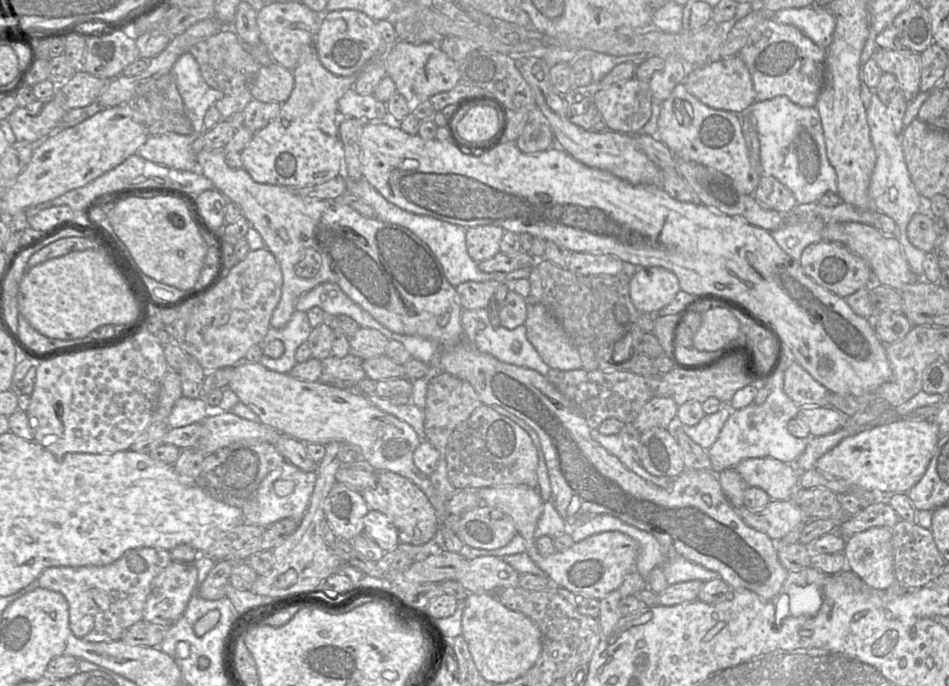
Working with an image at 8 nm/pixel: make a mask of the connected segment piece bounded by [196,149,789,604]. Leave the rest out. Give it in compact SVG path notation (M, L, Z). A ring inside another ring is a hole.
M223 149L202 150L196 155L196 159L198 162L199 171L205 177L211 180L211 182L214 185L214 189L217 189L227 199L239 205L243 216L249 221L250 226L254 227L259 232L264 241L265 248L271 251L271 253L275 256L280 265L281 272L283 275L282 294L278 305L272 313L270 319L270 327L284 327L296 310L296 302L298 298L304 293L308 292L309 290L313 289L315 286L321 283L331 282L337 284L352 301L354 301L356 304L358 304L360 307L366 310L375 320L377 320L380 324L382 324L390 331L400 335L417 335L438 343L439 347L442 349L441 366L443 372L447 372L455 377L468 381L479 395L482 404L488 406L498 405L504 408L508 412L523 420L536 432L540 439L542 451L544 453L544 458L548 469L548 476L551 485L551 502L553 503L555 509L557 510L561 518L567 524L568 529L570 529L571 526L584 524L580 523L580 517L582 517L583 515L611 515L640 530L644 530L651 533L658 540L661 547L665 550L667 556L679 555L693 563L703 566L708 570L717 572L720 575L720 579L726 582L733 590L747 590L757 594L760 598L765 600L773 600L774 598L778 598L778 600L776 600L775 602L776 604L779 602L779 596L782 594L782 587L789 571L779 561L777 553L777 543L776 541L770 539L766 534L756 531L744 523L744 521L737 514L735 508L727 500L720 486L720 482L718 481L717 474L715 474L712 471L685 469L679 476L677 476L673 480L671 489L663 489L653 483L646 481L645 479L641 478L633 471L628 469L618 459L618 457L608 452L591 437L591 429L588 426L583 414L577 409L577 407L571 400L569 400L567 397L561 394L547 380L546 376L543 376L532 369L501 362L493 356L491 356L490 354L479 351L472 343L465 340L464 331L461 324L463 308L457 299L456 290L445 277L443 269L439 261L437 260L435 254L432 252L429 246L426 243L424 243L419 237L417 237L412 231L400 225L383 222L377 218L367 218L359 212L357 212L356 210L352 209L350 206L341 204L335 199L305 199L304 197L295 194L293 190L289 189L288 187L258 183L252 179L252 177L247 173L247 171L244 168L230 168L226 164L225 153Z

